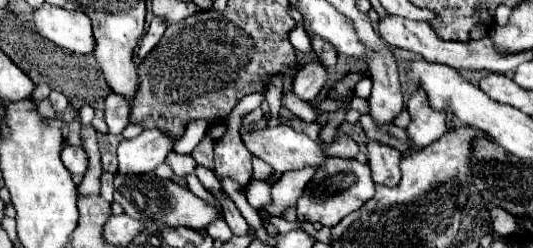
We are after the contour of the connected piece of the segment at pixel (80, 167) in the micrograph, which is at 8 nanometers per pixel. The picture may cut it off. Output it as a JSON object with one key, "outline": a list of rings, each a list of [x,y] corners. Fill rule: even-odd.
{"outline":[[[65,146],[61,152],[61,160],[71,174],[85,174],[87,170],[87,154],[81,146]]]}

